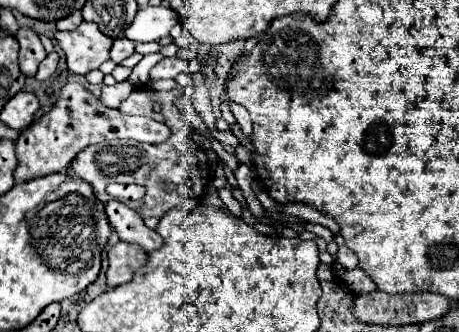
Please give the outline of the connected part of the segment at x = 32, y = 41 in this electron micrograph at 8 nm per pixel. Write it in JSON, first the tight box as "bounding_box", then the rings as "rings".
{"bounding_box":[16,27,46,77],"rings":[[[20,27],[16,33],[16,39],[20,43],[20,71],[24,71],[26,77],[36,75],[40,61],[46,57],[46,51],[40,43],[38,33],[30,27]]]}

